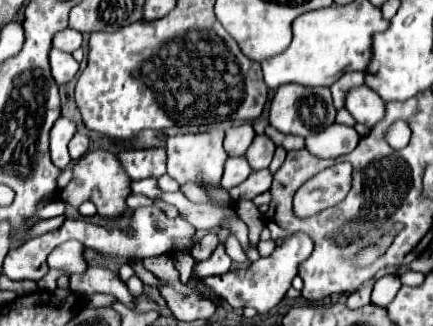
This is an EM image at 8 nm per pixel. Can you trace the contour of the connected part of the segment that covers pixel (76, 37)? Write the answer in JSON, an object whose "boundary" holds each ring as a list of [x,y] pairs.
{"boundary":[[[62,29],[54,35],[52,39],[52,47],[64,51],[64,53],[72,53],[82,45],[82,33],[74,31],[74,29]]]}

